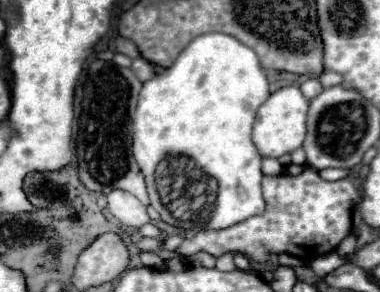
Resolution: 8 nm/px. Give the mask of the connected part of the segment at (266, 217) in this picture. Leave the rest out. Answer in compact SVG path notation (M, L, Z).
M306 167L300 175L274 175L262 179L266 211L242 223L220 231L200 231L194 239L184 239L178 253L184 257L206 251L214 257L226 253L242 253L254 263L268 263L270 255L288 253L310 263L316 257L332 253L340 241L352 231L352 207L362 197L350 179L324 181L314 167Z

